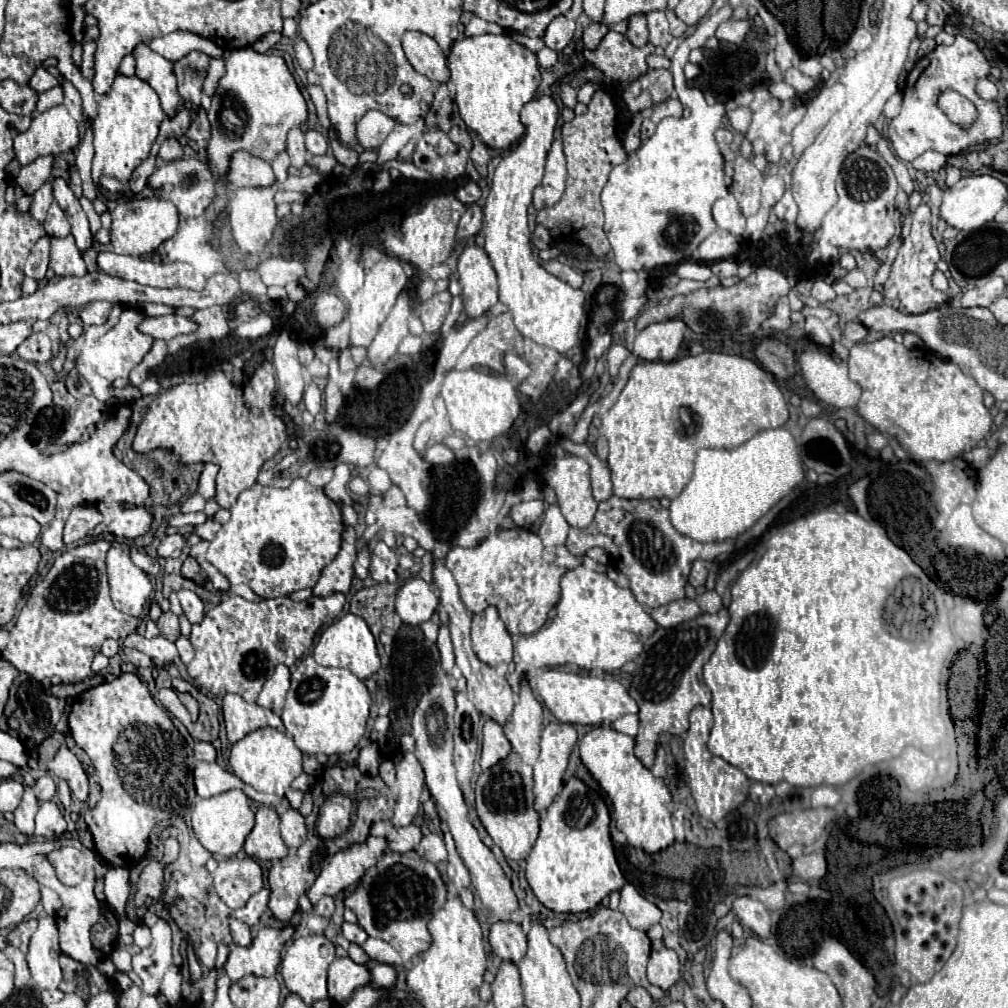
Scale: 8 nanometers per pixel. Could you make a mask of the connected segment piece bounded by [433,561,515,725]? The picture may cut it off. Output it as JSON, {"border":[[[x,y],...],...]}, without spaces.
{"border":[[[435,561],[433,563],[433,583],[437,587],[437,593],[439,593],[439,599],[441,599],[441,605],[445,607],[445,611],[449,613],[449,629],[451,629],[451,639],[453,639],[453,649],[455,649],[455,661],[457,661],[457,667],[461,669],[463,677],[467,679],[467,693],[469,693],[469,699],[475,703],[475,707],[485,715],[485,717],[491,717],[495,719],[497,723],[505,723],[507,717],[511,715],[513,711],[513,705],[515,705],[515,693],[511,691],[509,683],[505,677],[497,675],[493,667],[489,665],[483,665],[479,661],[479,657],[475,655],[475,651],[471,649],[471,637],[469,637],[469,629],[471,629],[471,613],[467,611],[467,607],[463,605],[463,601],[459,599],[459,587],[451,575],[451,571],[441,563],[441,561]]]}

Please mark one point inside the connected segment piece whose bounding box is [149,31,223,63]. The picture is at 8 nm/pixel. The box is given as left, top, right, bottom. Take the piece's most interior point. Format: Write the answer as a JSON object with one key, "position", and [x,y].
{"position":[176,45]}

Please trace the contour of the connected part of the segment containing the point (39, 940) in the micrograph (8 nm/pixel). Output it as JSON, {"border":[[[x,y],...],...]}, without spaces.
{"border":[[[53,917],[39,919],[39,927],[29,941],[27,963],[33,981],[39,989],[57,989],[61,983],[59,967],[59,935]]]}

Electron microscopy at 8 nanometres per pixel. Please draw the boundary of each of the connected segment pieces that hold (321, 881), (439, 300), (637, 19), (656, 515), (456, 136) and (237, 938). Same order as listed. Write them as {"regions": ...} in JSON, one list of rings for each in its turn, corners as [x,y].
{"regions":[[[[369,837],[365,843],[351,845],[339,851],[319,873],[307,897],[311,905],[315,905],[322,896],[336,897],[343,889],[357,885],[363,873],[377,863],[377,859],[385,853],[387,841],[379,837]]],[[[443,291],[443,293],[435,293],[431,299],[427,299],[425,303],[419,305],[417,315],[423,321],[427,333],[437,333],[441,329],[445,317],[449,313],[451,299],[453,299],[451,293],[449,291]]],[[[635,13],[635,17],[627,19],[627,31],[625,37],[631,41],[635,47],[643,47],[647,43],[649,31],[647,31],[647,17],[643,13]]],[[[611,497],[607,501],[599,503],[599,509],[595,513],[595,519],[585,529],[569,529],[565,547],[581,557],[591,547],[603,547],[611,557],[619,557],[619,571],[627,575],[631,583],[631,591],[635,599],[645,607],[661,607],[671,601],[685,597],[685,585],[687,575],[691,571],[691,565],[695,559],[713,561],[719,553],[731,553],[735,549],[737,541],[749,541],[761,537],[761,533],[769,527],[769,523],[775,519],[775,515],[787,507],[789,499],[785,497],[779,501],[767,515],[763,515],[747,533],[743,533],[737,539],[721,541],[719,543],[699,543],[685,535],[681,535],[669,521],[669,509],[659,505],[659,499],[621,499]]],[[[451,127],[451,131],[449,131],[449,137],[451,137],[451,141],[455,141],[457,145],[461,145],[461,147],[465,147],[467,151],[471,149],[471,137],[469,137],[469,133],[467,133],[467,129],[463,129],[463,127]]],[[[231,917],[231,921],[229,921],[229,929],[231,929],[231,937],[233,937],[233,941],[237,943],[237,945],[249,945],[251,943],[251,931],[249,931],[249,927],[243,923],[243,921],[237,921],[237,919],[233,919]]]]}

